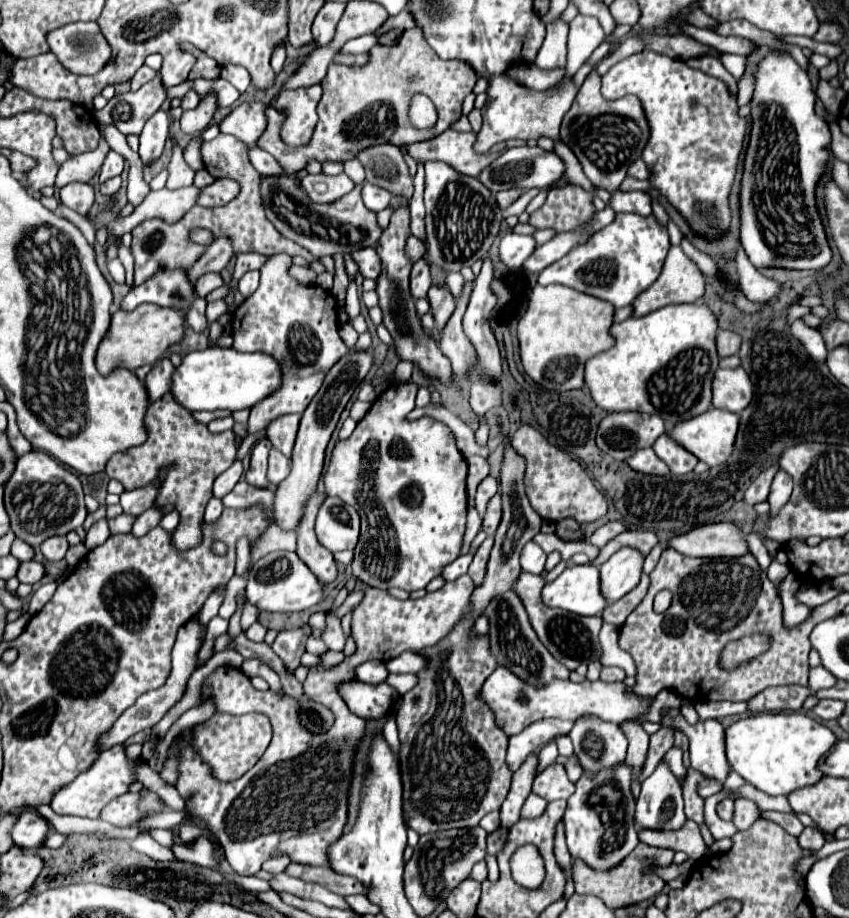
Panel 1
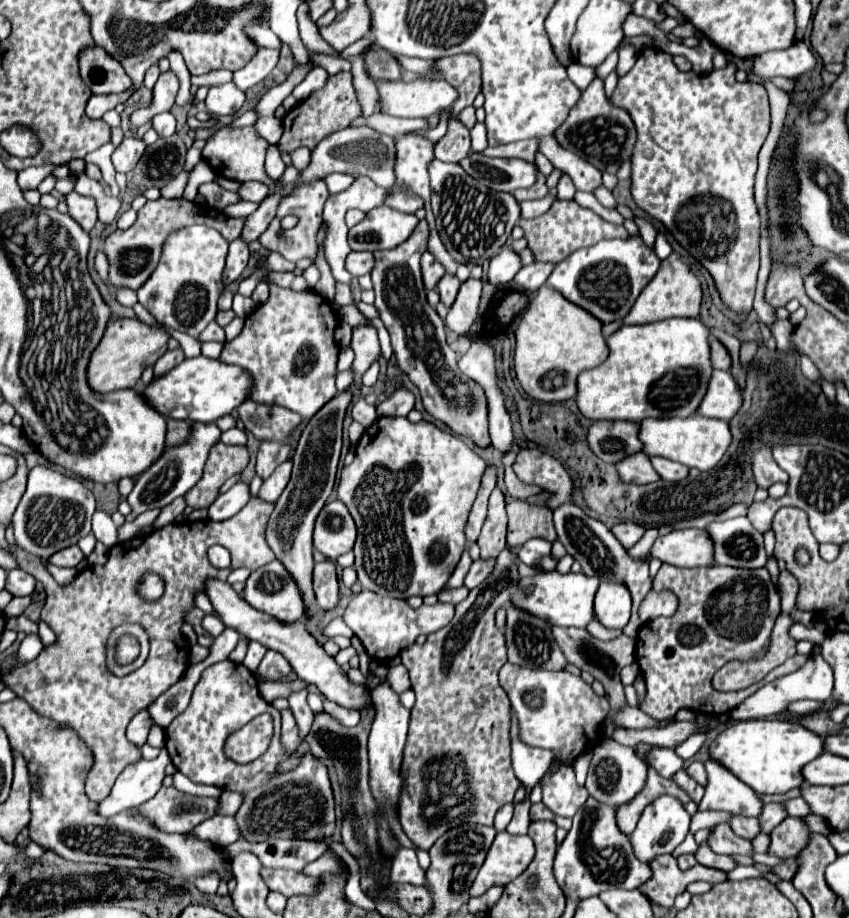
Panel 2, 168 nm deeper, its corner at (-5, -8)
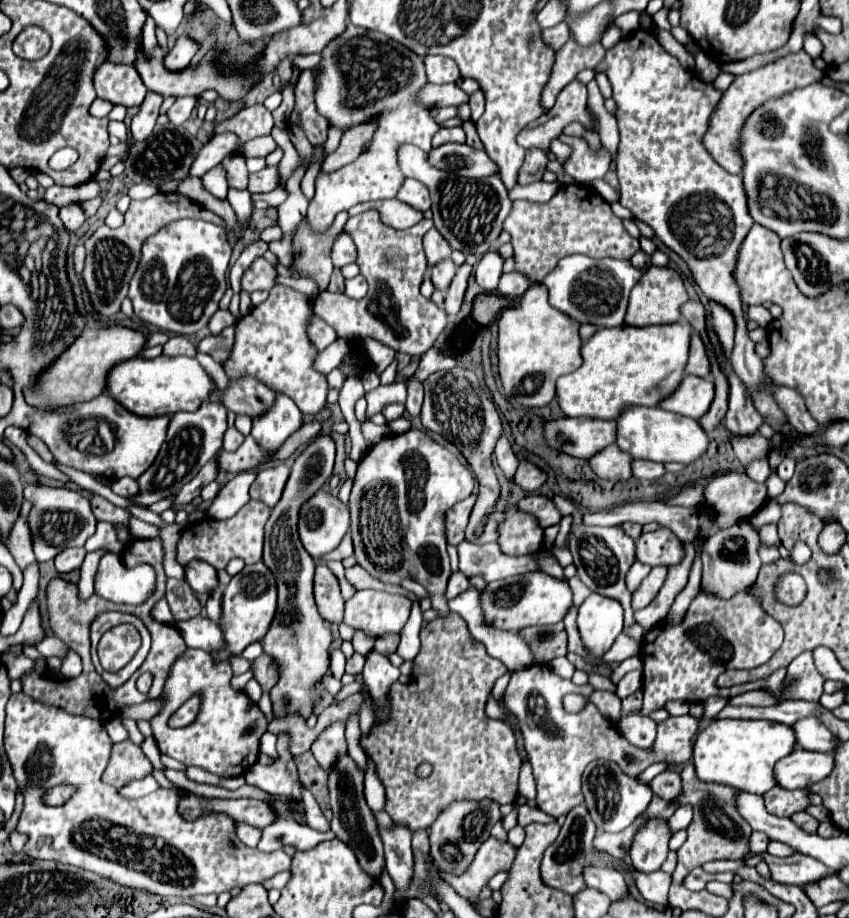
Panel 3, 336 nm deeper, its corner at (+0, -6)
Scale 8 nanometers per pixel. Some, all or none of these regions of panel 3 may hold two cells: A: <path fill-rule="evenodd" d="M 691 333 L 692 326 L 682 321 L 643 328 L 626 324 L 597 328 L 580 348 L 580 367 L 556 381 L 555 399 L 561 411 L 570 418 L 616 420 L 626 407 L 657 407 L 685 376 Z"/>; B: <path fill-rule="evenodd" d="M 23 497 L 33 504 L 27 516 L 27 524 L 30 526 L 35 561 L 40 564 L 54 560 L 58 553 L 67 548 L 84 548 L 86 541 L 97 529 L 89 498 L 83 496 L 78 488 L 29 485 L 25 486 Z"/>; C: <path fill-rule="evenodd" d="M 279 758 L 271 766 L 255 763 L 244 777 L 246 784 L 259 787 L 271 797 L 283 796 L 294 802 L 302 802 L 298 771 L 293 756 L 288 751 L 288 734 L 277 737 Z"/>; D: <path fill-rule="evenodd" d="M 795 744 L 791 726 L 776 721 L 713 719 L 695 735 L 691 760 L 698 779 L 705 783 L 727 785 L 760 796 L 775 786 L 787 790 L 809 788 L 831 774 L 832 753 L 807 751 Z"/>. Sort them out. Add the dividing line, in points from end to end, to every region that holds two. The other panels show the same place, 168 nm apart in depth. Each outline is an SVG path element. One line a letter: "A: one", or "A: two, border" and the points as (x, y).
A: one
B: one
C: one
D: two, border (795, 746), (773, 765), (772, 774), (777, 785)

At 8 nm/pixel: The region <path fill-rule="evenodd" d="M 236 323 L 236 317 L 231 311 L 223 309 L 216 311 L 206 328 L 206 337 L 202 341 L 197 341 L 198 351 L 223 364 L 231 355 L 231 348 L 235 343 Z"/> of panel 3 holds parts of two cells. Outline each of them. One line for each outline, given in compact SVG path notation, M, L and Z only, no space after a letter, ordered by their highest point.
M219 309L214 313L214 316L210 318L206 331L211 335L220 335L222 330L235 326L236 323L236 317L232 315L231 311Z
M235 326L225 328L220 335L206 333L205 336L202 341L197 341L198 351L210 355L218 363L227 361L235 343Z

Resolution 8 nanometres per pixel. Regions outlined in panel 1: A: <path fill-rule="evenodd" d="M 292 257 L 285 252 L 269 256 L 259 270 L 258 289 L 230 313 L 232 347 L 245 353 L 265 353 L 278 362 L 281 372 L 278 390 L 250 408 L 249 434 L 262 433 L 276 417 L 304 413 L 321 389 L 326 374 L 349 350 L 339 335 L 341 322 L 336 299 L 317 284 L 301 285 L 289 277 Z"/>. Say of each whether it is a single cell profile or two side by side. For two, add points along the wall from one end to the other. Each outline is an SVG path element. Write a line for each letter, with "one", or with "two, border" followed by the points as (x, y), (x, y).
A: one

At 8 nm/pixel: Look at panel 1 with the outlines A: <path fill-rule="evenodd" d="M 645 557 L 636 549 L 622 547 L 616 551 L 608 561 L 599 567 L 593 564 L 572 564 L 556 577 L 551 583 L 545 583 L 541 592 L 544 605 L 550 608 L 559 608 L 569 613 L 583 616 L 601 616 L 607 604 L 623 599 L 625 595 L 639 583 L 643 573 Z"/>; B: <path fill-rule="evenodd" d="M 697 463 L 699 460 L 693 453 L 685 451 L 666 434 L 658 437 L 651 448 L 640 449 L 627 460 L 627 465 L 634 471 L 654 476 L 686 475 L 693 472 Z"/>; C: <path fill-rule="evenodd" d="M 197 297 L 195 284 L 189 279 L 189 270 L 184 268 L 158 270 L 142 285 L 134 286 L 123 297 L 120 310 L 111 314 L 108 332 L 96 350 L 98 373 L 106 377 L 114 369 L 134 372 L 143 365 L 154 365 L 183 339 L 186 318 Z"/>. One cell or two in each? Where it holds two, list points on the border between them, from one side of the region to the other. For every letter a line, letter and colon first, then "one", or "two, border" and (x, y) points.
A: two, border (599, 567), (599, 592), (607, 603)
B: two, border (651, 448), (662, 461), (670, 473)
C: two, border (121, 308), (132, 310), (139, 304), (152, 303), (179, 311), (185, 319)

